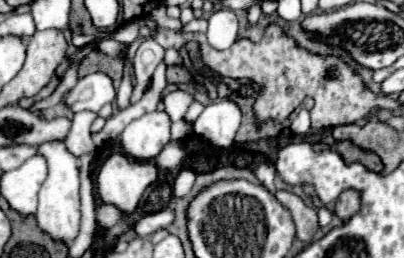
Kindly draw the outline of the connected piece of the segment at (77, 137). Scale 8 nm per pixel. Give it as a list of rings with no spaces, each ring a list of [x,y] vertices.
[[[78,112],[78,114],[74,114],[74,124],[72,124],[70,136],[66,138],[66,146],[76,156],[80,156],[84,152],[92,152],[96,148],[92,138],[90,138],[90,124],[96,118],[98,118],[96,112]]]

